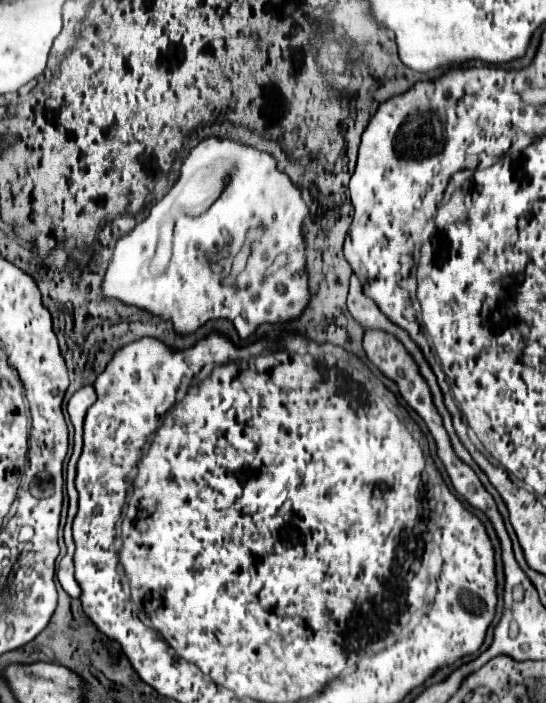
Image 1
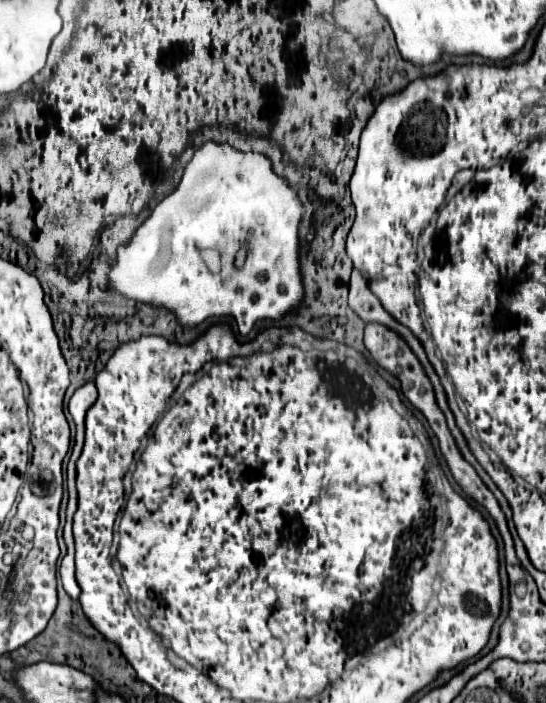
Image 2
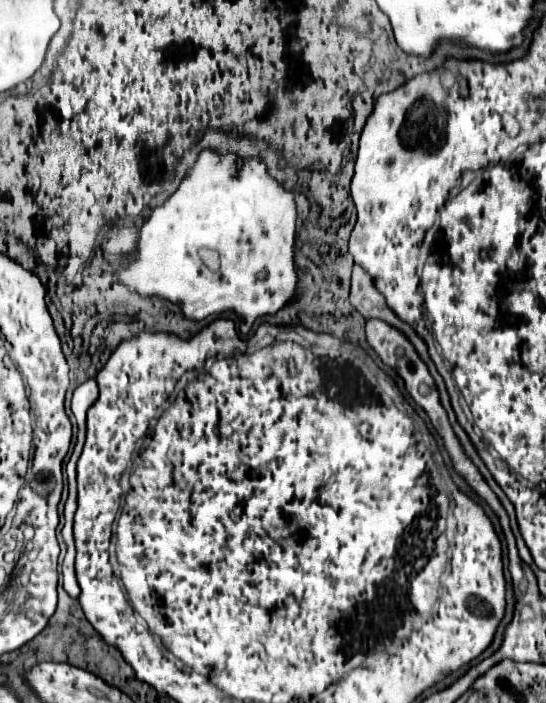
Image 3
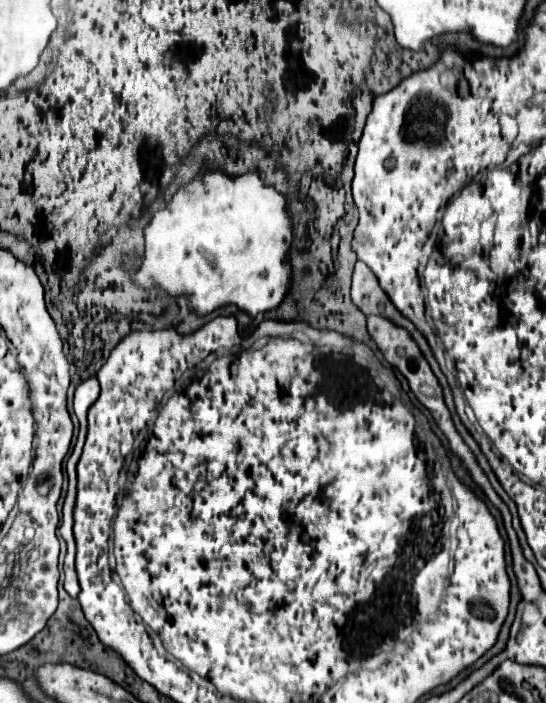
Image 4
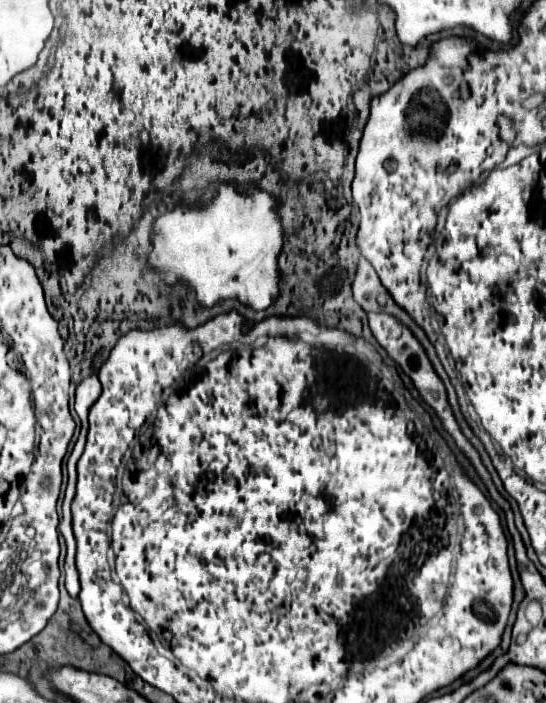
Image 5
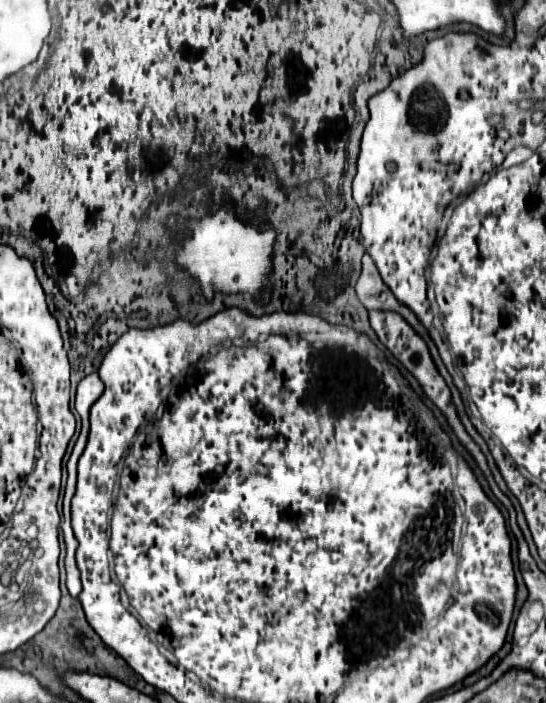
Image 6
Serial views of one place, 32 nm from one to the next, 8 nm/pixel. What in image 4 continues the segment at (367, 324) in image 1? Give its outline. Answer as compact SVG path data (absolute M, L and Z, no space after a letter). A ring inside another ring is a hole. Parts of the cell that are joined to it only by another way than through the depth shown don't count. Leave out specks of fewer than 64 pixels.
M360 260L356 262L356 268L354 268L352 300L366 316L384 314L390 320L394 320L396 324L400 324L402 328L406 328L408 332L416 330L414 324L410 324L410 320L406 320L406 316L400 316L400 312L394 308L394 304L390 304L390 298L386 294L382 294L382 288L378 288L378 278L374 278L370 268L366 268L366 264L362 264Z

